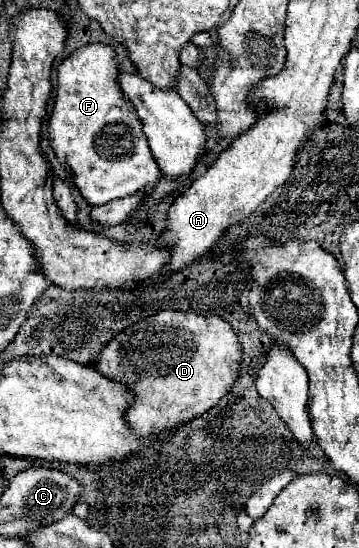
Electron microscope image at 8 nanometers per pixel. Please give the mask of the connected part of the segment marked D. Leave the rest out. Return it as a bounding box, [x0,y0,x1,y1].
[92,309,242,438]

